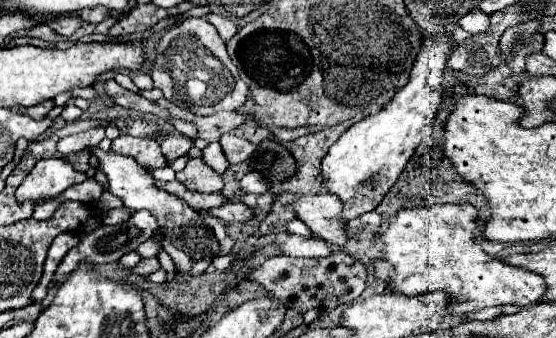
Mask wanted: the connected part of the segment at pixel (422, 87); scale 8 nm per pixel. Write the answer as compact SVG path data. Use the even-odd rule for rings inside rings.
M448 32L424 40L422 50L412 66L408 84L396 92L386 108L352 124L330 146L322 160L322 178L328 192L336 194L344 202L344 222L374 210L406 168L416 146L432 134L432 122L436 118L438 104L442 102L444 68L452 48L454 38Z

